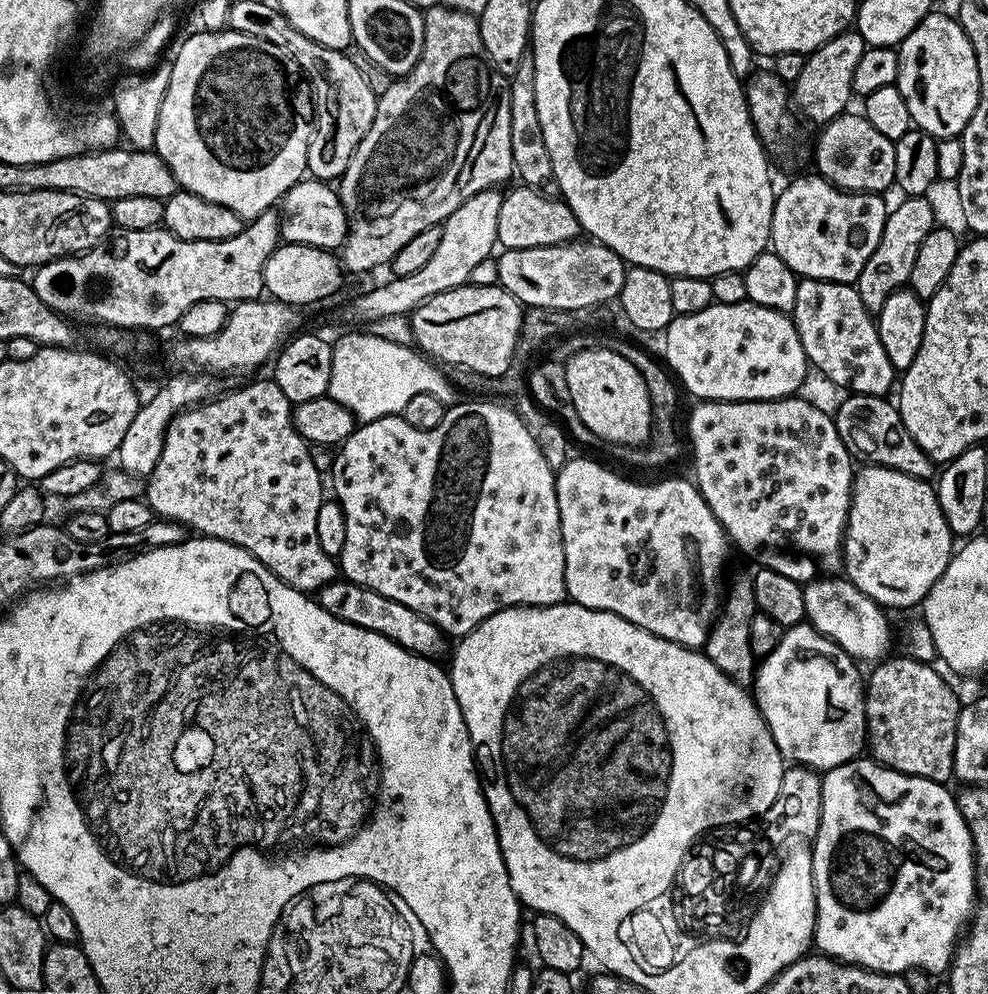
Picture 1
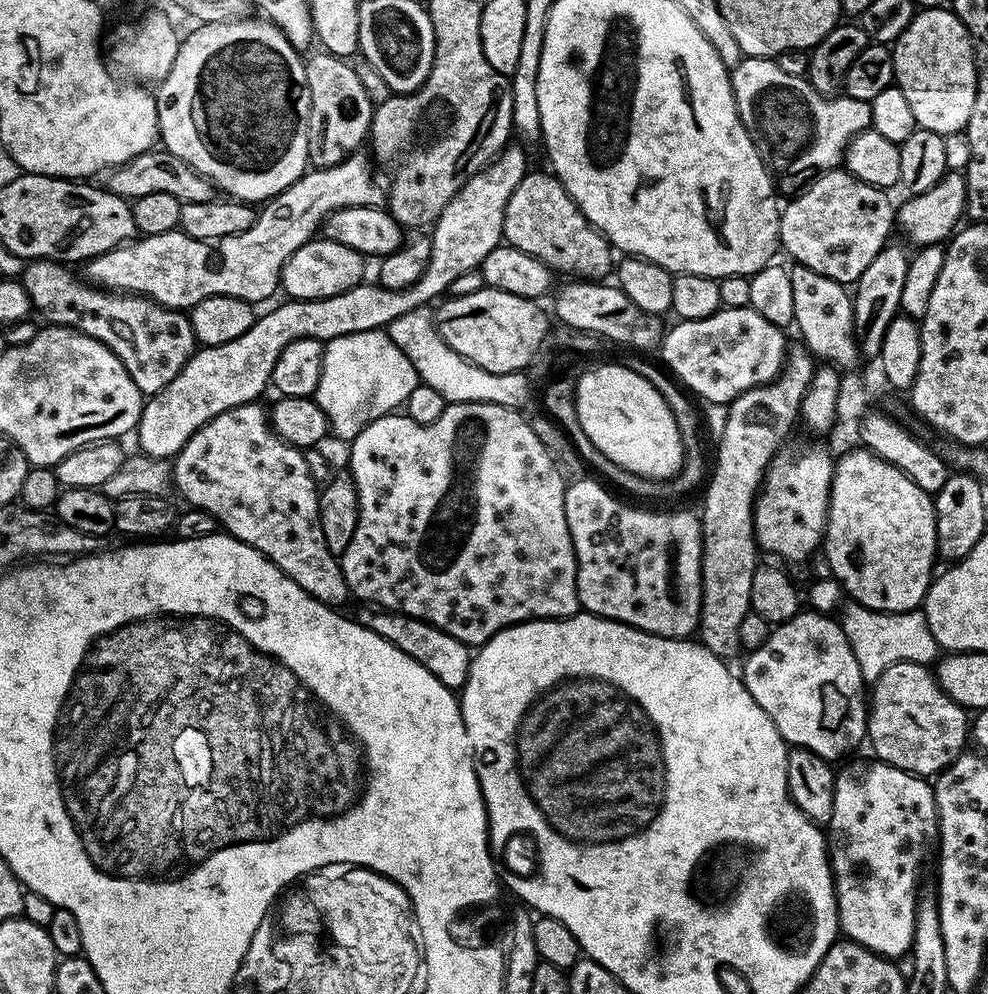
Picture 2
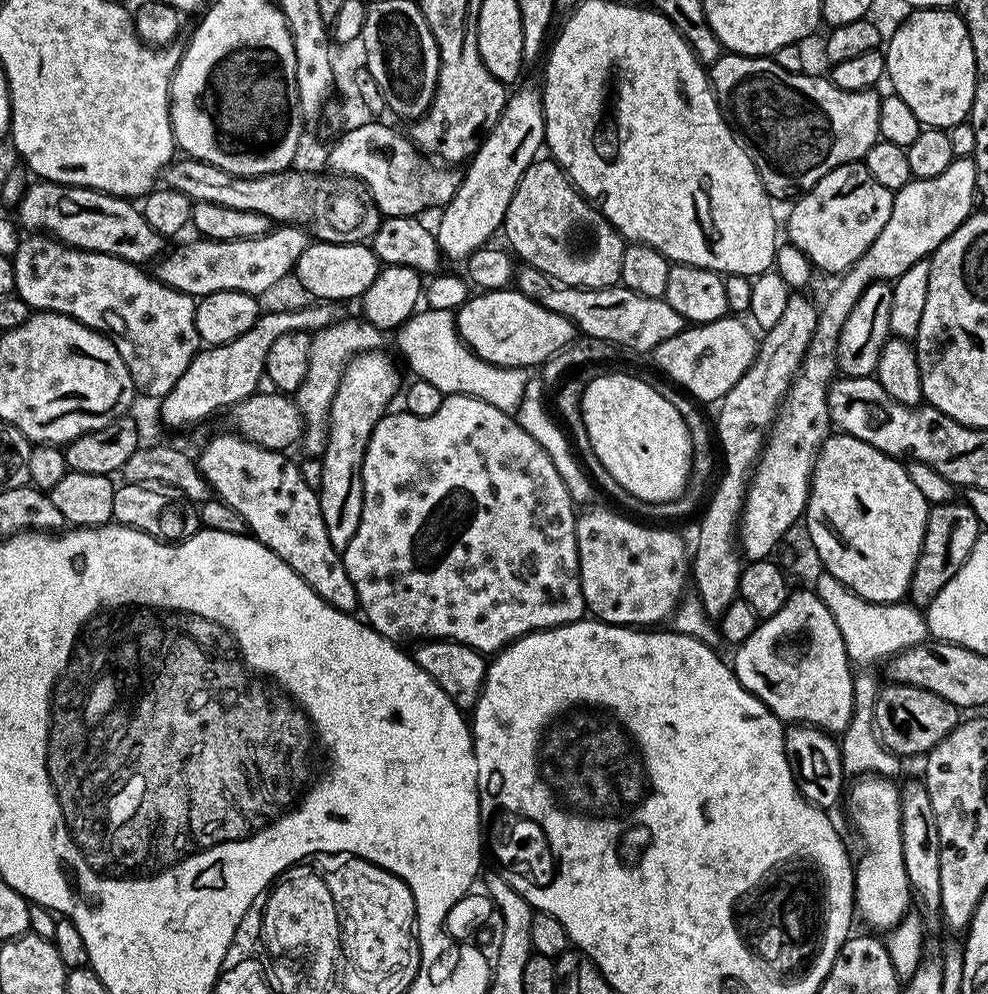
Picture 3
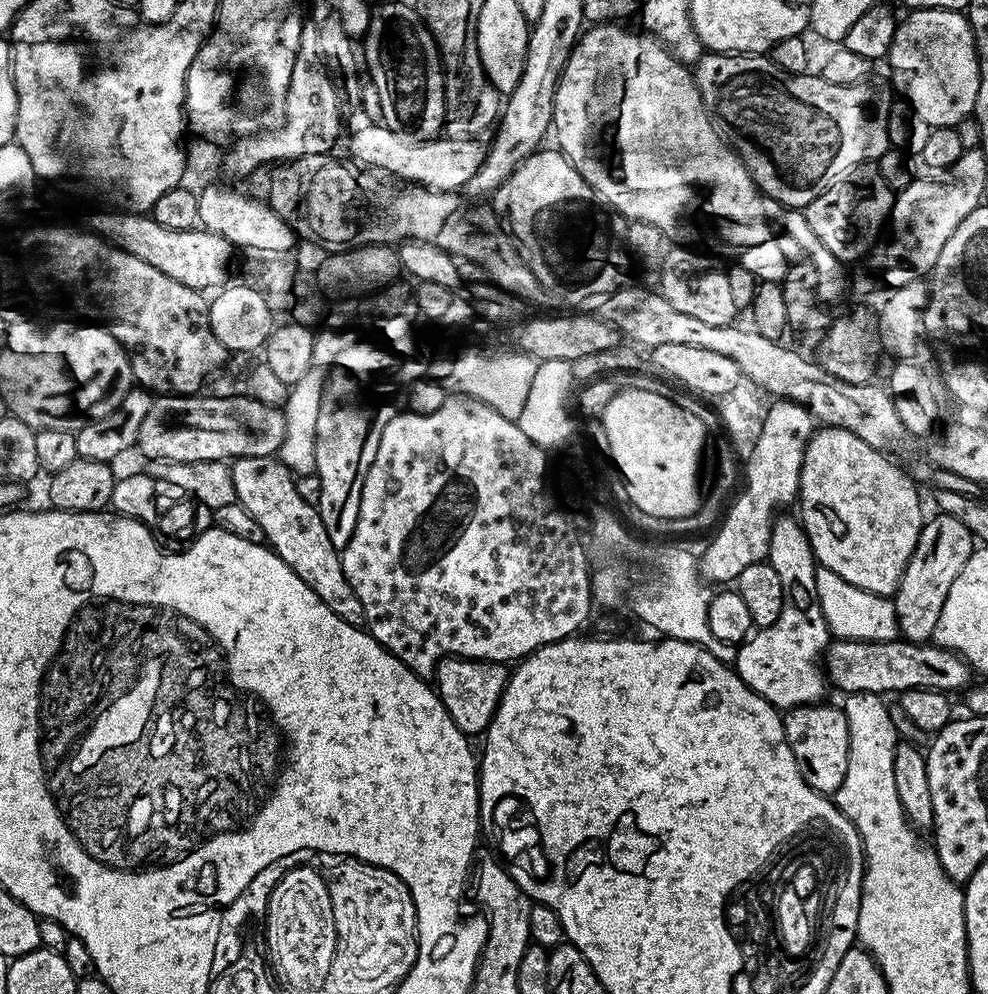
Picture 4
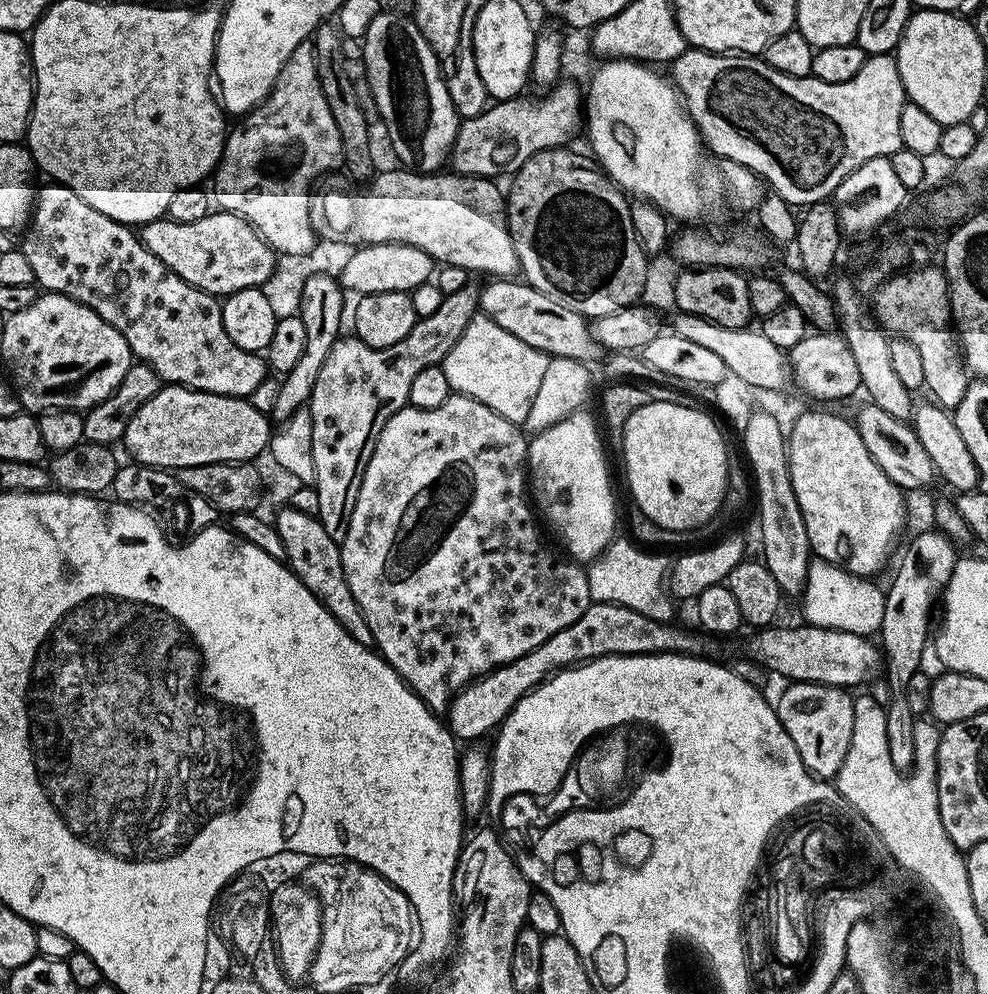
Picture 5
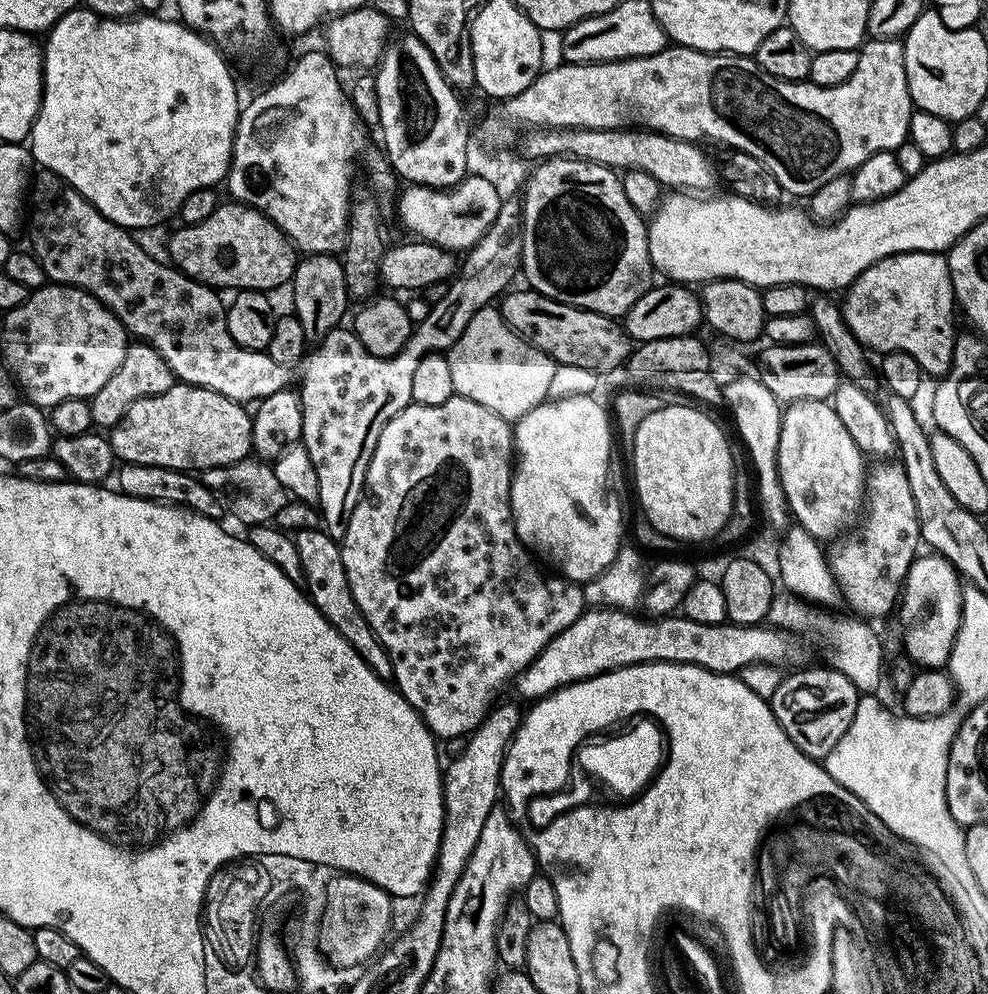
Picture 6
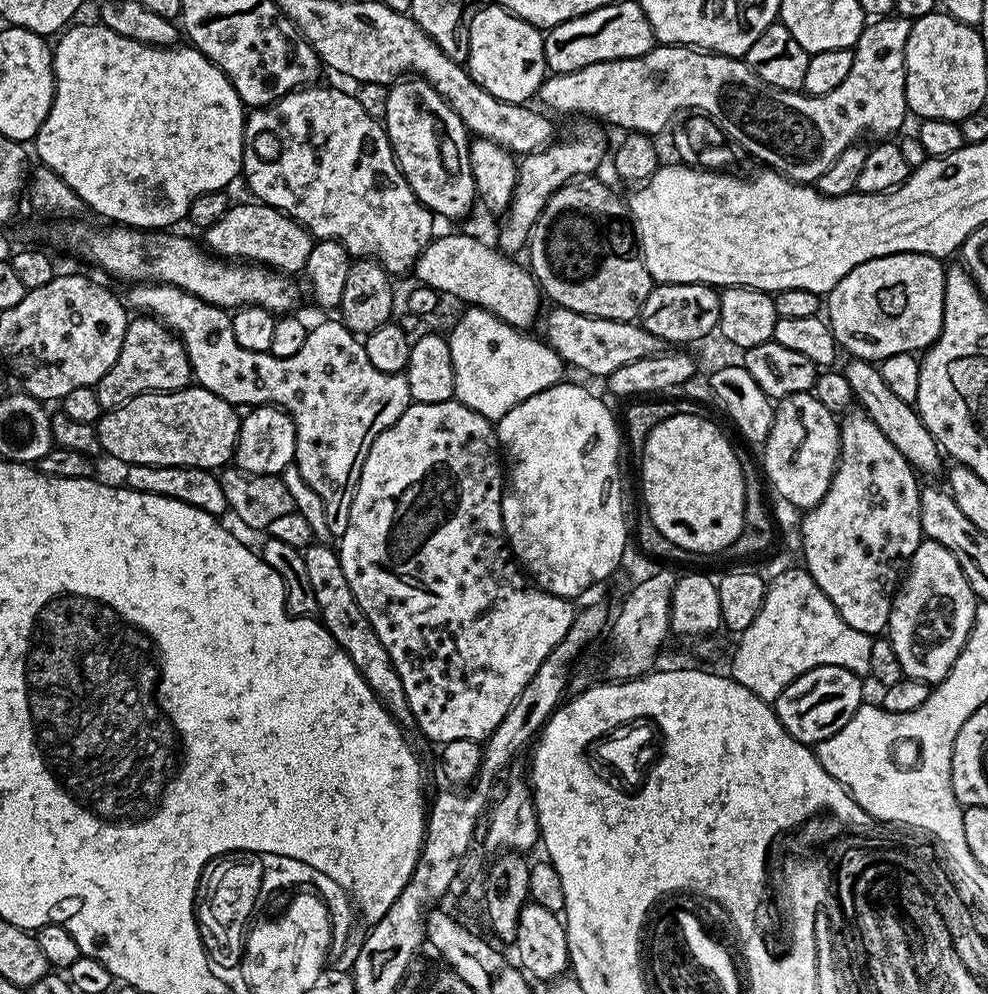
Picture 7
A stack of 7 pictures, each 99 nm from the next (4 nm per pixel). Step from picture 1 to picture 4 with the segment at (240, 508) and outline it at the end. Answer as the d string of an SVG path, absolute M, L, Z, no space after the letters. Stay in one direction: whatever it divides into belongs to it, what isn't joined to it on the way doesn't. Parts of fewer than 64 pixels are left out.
M244 456L231 461L237 501L262 526L267 547L275 552L284 567L305 584L325 608L345 624L364 624L362 602L354 594L354 586L346 582L340 552L330 542L326 526L322 526L320 509L306 502L296 489L296 476L276 456Z

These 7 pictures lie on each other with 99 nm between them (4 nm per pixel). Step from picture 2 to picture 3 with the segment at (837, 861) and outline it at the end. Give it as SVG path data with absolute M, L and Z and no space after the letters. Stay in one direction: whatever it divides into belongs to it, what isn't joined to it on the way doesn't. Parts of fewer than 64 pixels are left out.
M865 774L853 779L846 788L846 804L848 800L848 816L852 819L852 828L860 835L864 843L864 853L860 860L855 861L854 877L856 883L856 898L854 901L855 911L869 924L869 929L891 930L900 923L909 913L908 900L910 904L910 889L908 886L908 875L902 858L902 838L900 837L900 794L901 789L896 788L897 781L887 776Z

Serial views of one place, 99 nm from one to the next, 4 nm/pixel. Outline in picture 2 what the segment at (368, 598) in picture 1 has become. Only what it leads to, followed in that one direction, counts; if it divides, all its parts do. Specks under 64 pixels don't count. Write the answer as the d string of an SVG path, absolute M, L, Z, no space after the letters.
M364 606L361 609L358 620L367 631L376 632L380 635L380 639L385 640L391 647L402 650L405 656L412 659L413 664L426 666L426 670L430 674L434 674L436 679L442 682L444 688L463 689L472 665L473 653L470 651L469 645L446 634L446 630L438 630L438 626L413 616L407 616L401 612L390 612L387 608L375 606Z

